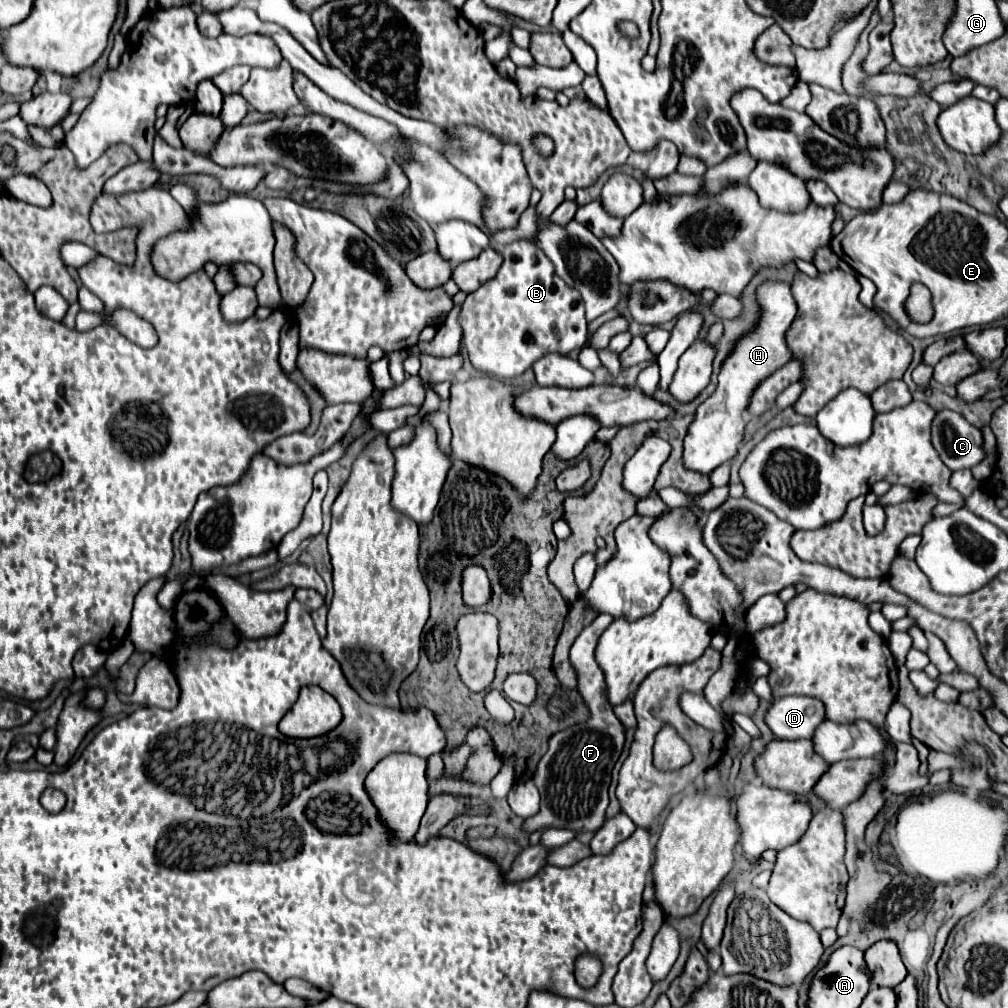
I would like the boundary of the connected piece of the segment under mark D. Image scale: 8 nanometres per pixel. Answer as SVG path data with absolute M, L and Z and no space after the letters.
M787 695L777 699L777 703L773 703L765 715L765 721L769 725L769 729L779 735L781 739L811 739L815 729L819 727L819 723L825 721L825 707L819 699L815 697L805 697L805 695Z

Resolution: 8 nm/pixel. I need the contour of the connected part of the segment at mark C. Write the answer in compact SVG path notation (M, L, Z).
M943 409L933 421L931 441L941 457L941 461L951 469L971 469L985 459L983 433L969 425L963 415Z

